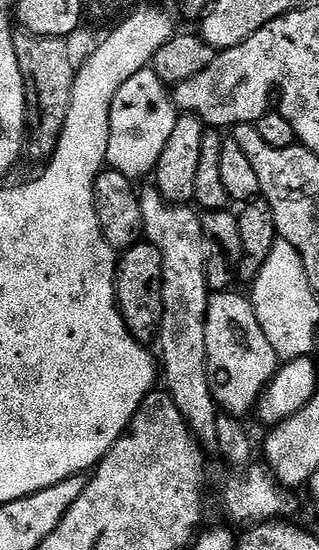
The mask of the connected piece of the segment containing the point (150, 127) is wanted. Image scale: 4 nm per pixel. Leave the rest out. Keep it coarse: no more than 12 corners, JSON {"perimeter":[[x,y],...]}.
{"perimeter":[[152,68],[118,88],[107,165],[155,171],[179,111]]}

